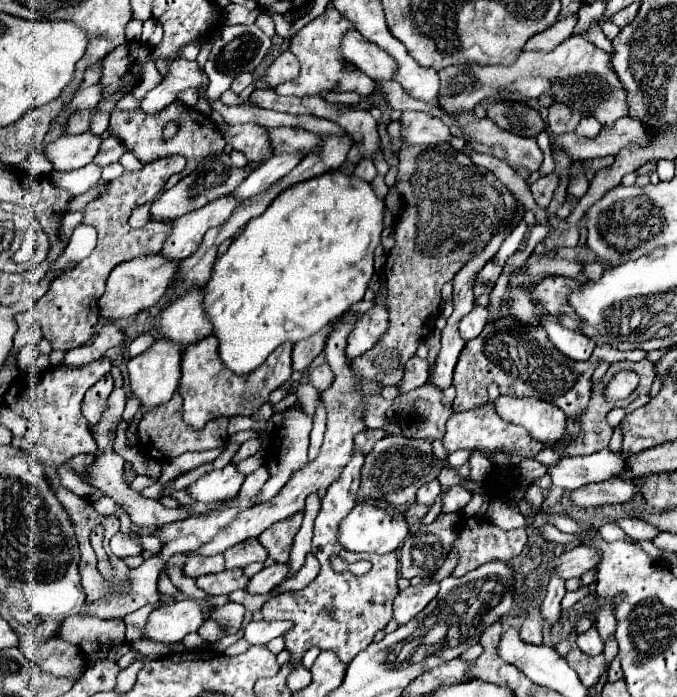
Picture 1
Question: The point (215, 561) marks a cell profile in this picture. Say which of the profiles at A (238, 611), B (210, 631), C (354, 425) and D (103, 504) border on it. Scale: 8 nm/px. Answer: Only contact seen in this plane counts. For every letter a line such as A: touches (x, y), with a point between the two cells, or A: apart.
A: apart
B: apart
C: touches (209, 555)
D: apart

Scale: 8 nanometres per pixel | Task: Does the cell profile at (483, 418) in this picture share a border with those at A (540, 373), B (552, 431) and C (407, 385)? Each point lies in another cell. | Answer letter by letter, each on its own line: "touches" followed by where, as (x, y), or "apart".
A: touches (472, 408)
B: touches (517, 425)
C: apart

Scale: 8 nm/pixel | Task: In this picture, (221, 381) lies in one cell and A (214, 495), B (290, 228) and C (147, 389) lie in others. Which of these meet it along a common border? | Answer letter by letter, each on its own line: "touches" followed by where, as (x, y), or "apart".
A: apart
B: touches (250, 370)
C: touches (180, 368)

